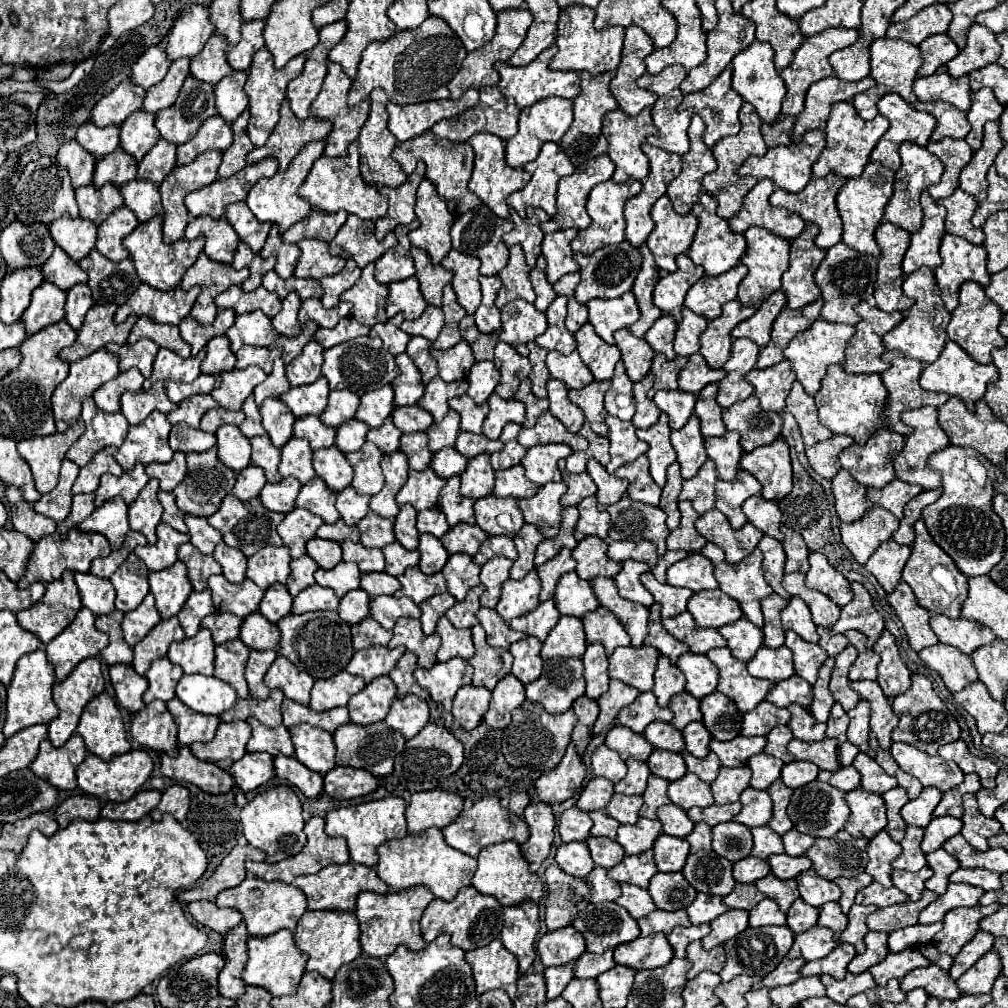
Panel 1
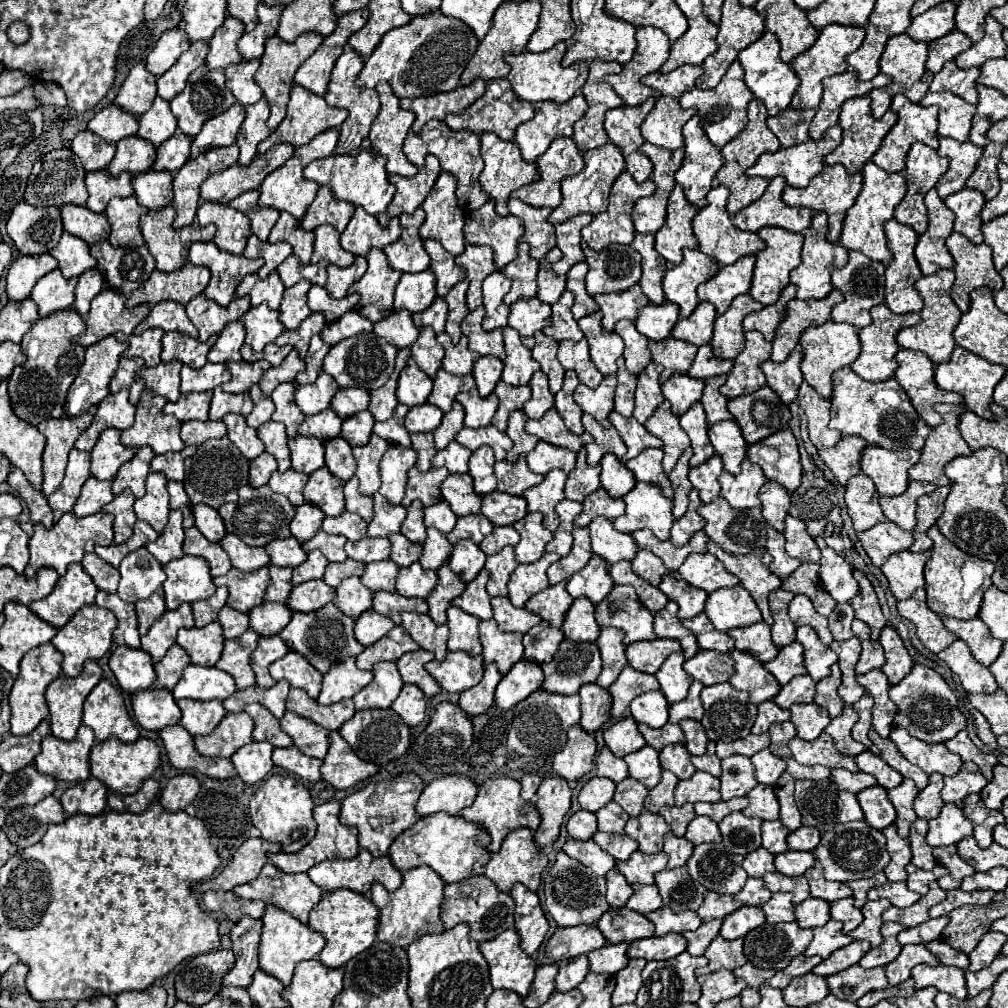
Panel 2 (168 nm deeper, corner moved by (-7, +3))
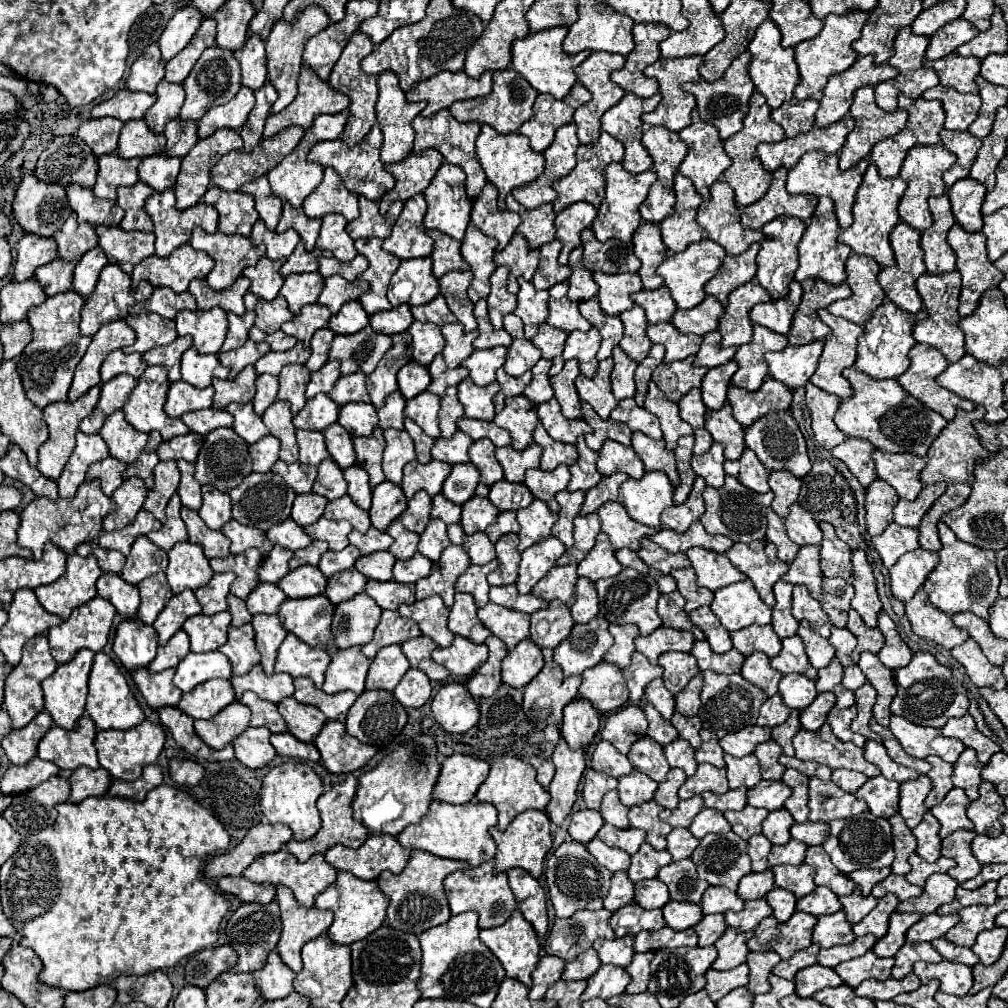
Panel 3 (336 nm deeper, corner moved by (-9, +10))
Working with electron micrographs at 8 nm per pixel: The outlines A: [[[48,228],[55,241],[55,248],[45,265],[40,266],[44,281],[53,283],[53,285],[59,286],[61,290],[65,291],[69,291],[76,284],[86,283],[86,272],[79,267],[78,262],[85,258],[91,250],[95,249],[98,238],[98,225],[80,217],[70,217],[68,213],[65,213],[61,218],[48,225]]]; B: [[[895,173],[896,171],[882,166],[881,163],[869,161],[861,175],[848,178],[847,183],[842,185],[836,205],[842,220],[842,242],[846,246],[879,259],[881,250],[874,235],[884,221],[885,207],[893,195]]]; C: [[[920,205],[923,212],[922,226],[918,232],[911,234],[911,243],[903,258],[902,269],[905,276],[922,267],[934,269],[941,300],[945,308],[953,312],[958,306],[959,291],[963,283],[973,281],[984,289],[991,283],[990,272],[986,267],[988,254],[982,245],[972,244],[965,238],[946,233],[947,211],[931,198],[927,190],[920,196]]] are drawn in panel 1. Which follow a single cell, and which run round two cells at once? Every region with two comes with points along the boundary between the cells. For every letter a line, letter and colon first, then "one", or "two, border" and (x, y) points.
A: two, border (55, 245), (58, 245), (77, 262)
B: one
C: two, border (946, 233), (939, 242), (941, 263), (934, 269)

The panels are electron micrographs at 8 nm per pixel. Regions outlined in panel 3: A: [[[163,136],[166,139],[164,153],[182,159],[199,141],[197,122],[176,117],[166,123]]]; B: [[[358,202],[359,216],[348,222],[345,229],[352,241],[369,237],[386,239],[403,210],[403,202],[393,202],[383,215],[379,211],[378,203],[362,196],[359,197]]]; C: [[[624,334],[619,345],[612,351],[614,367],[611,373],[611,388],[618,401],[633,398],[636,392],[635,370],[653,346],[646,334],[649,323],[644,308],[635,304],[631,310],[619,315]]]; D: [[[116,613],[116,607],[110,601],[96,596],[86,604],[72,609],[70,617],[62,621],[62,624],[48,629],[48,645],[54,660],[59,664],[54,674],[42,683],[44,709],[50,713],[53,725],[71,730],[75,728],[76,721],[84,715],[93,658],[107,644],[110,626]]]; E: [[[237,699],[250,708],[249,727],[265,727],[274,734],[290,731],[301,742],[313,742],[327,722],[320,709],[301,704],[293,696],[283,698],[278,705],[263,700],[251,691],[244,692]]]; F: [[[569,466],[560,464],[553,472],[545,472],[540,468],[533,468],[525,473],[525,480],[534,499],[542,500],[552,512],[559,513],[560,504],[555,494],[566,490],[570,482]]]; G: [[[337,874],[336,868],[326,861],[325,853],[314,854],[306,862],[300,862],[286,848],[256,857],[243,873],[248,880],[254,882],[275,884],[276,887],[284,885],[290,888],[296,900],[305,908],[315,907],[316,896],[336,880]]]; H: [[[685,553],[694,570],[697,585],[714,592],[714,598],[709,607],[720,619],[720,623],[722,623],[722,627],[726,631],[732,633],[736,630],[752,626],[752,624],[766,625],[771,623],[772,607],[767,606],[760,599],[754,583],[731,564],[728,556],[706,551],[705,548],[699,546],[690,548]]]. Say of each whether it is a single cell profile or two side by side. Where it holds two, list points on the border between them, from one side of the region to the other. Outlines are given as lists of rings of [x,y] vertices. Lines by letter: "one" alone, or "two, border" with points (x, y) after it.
A: one
B: one
C: two, border (619, 344), (628, 354), (637, 363)
D: two, border (94, 654), (89, 649), (82, 648), (67, 662), (59, 664)
E: two, border (277, 705), (277, 711), (285, 721), (287, 730)
F: one
G: one
H: two, border (746, 579), (744, 578), (719, 587), (714, 592)

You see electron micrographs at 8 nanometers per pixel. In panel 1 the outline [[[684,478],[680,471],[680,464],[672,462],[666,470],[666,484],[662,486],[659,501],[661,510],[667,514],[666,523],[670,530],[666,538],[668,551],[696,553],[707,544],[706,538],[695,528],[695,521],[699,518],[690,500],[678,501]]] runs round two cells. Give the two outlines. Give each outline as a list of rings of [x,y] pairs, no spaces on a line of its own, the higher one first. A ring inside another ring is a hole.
[[[677,461],[672,462],[667,467],[666,484],[662,486],[662,494],[659,501],[661,510],[667,514],[666,523],[670,531],[676,530],[680,524],[678,496],[681,492],[683,481],[680,464]]]
[[[690,500],[678,501],[680,511],[680,524],[672,530],[666,538],[668,551],[681,551],[696,553],[707,544],[706,538],[695,528],[695,521],[699,518]]]

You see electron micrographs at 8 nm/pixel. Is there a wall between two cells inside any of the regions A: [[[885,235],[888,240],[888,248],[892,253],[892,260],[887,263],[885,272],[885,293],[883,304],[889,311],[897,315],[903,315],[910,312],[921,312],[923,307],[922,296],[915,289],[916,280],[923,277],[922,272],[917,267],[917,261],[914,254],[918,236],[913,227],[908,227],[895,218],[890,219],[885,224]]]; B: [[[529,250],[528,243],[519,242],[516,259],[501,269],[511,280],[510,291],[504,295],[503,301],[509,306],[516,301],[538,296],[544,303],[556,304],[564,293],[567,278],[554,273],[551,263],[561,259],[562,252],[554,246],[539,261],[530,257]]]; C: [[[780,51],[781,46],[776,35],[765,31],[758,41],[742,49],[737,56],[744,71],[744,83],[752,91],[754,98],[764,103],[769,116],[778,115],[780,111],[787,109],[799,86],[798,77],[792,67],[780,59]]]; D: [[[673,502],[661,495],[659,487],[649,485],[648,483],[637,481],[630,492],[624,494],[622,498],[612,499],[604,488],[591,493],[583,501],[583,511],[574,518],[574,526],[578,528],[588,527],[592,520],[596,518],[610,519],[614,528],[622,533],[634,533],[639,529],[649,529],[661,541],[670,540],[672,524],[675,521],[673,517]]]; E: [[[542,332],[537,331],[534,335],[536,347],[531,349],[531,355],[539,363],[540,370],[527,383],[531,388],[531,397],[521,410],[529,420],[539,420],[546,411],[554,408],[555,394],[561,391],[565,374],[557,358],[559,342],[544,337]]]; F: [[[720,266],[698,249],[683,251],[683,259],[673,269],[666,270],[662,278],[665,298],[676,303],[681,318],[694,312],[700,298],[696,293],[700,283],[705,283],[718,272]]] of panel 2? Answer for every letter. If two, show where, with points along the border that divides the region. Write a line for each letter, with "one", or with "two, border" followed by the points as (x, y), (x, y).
A: one
B: two, border (540, 261), (536, 274), (537, 295)
C: one
D: two, border (622, 498), (624, 512), (613, 522)
E: two, border (540, 369), (547, 379), (548, 388), (554, 394)
F: one

